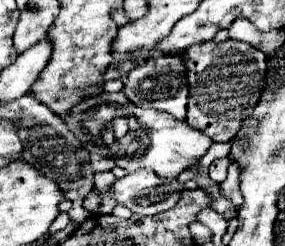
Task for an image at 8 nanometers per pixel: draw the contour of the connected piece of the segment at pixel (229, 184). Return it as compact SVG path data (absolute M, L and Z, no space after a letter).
M232 164L230 168L228 168L228 176L226 176L226 180L220 184L220 188L222 188L222 192L224 192L224 196L228 196L234 204L236 204L236 208L240 206L240 190L238 190L238 172L240 172L240 168L236 168L236 164Z

